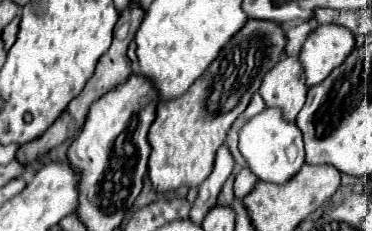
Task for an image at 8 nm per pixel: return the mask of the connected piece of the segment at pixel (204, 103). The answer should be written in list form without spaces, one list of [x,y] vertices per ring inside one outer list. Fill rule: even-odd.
[[[248,19],[184,95],[168,103],[158,103],[156,119],[148,131],[148,143],[152,147],[148,175],[156,193],[174,191],[182,185],[194,187],[210,175],[214,155],[226,141],[230,125],[244,113],[252,95],[258,91],[264,73],[278,63],[284,47],[286,39],[280,25]]]

